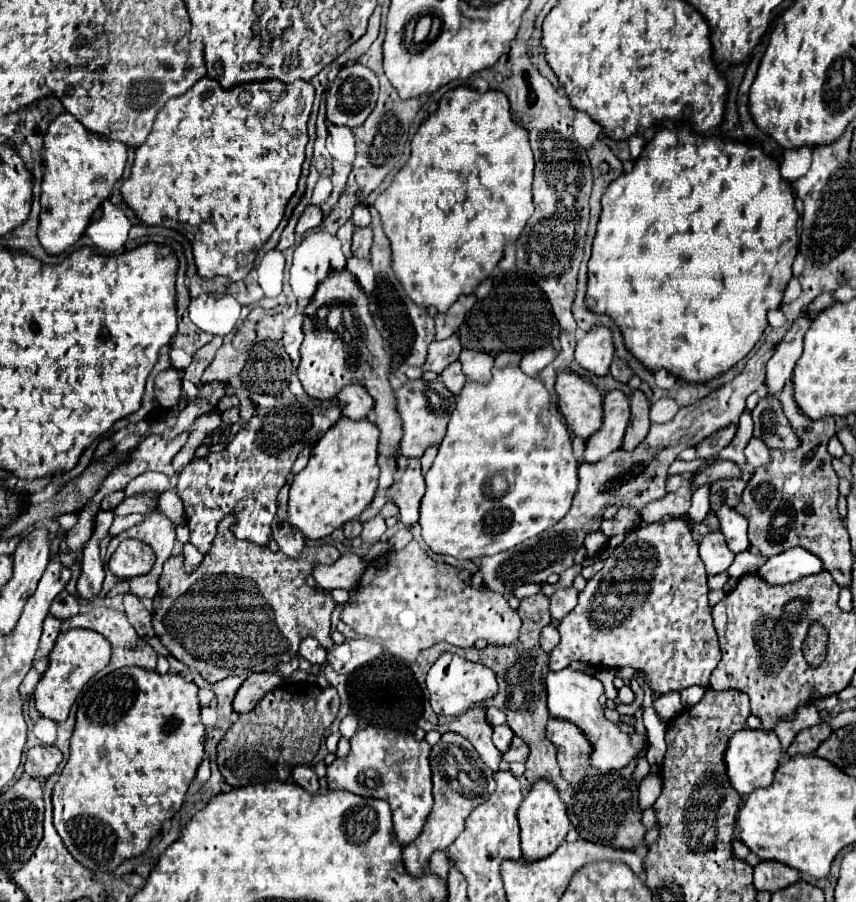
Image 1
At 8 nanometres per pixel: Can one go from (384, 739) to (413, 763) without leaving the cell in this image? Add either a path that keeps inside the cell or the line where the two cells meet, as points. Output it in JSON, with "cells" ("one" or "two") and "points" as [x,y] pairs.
{"cells":"one","points":[[399,758]]}

